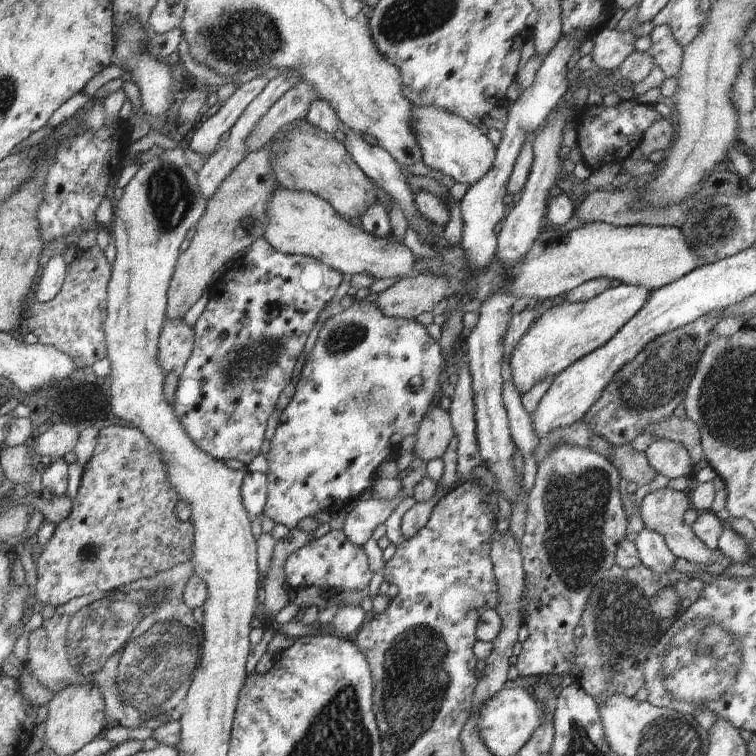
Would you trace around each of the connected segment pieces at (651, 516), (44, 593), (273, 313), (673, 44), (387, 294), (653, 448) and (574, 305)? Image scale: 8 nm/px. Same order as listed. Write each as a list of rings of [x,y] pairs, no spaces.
[[[670,487],[656,489],[648,493],[640,504],[640,516],[644,522],[644,529],[656,531],[660,536],[664,537],[668,548],[677,558],[684,558],[698,564],[704,564],[720,570],[722,563],[717,563],[713,558],[712,550],[709,549],[695,534],[691,527],[683,521],[684,512],[691,508],[691,499],[688,492],[677,491]]]
[[[100,427],[92,457],[83,466],[81,483],[70,514],[55,526],[49,542],[38,556],[35,596],[43,605],[60,606],[95,590],[109,592],[143,578],[150,578],[193,557],[194,525],[180,521],[174,507],[181,500],[168,480],[161,452],[136,427]]]
[[[260,237],[252,242],[251,245],[248,245],[244,253],[238,258],[234,258],[230,264],[227,270],[223,272],[220,282],[213,282],[208,287],[209,301],[197,320],[197,323],[193,326],[194,344],[192,354],[186,361],[184,368],[181,369],[176,398],[172,407],[175,415],[179,418],[181,425],[184,427],[184,430],[188,433],[188,436],[190,436],[195,444],[206,454],[222,462],[225,460],[240,460],[240,462],[248,465],[254,460],[257,454],[265,450],[267,446],[264,439],[266,423],[272,412],[276,409],[278,396],[280,396],[280,392],[286,388],[286,384],[288,384],[290,378],[292,378],[294,364],[296,364],[298,356],[302,354],[302,350],[304,350],[304,344],[306,344],[306,339],[310,331],[314,328],[318,315],[326,308],[330,300],[334,298],[334,294],[336,294],[336,290],[338,290],[338,286],[342,284],[344,278],[340,271],[326,266],[321,260],[304,255],[281,253],[280,251],[274,250],[264,237]]]
[[[658,23],[648,36],[651,38],[649,53],[654,59],[655,66],[660,66],[667,77],[677,78],[683,61],[683,48],[673,37],[672,29]]]
[[[420,273],[401,278],[382,291],[374,303],[386,316],[415,319],[419,314],[432,312],[434,306],[451,294],[448,277]]]
[[[668,439],[654,440],[644,452],[650,466],[670,480],[692,476],[692,466],[689,452],[682,444]]]
[[[642,285],[608,287],[587,301],[553,304],[525,330],[509,354],[511,378],[508,382],[523,396],[546,376],[556,376],[569,364],[606,344],[647,302],[651,292]]]

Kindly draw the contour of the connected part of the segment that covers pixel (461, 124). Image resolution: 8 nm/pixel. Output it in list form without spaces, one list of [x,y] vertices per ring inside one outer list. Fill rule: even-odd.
[[[415,106],[411,114],[411,130],[421,150],[421,160],[433,173],[448,174],[455,182],[473,185],[493,165],[496,148],[476,125],[437,106]]]

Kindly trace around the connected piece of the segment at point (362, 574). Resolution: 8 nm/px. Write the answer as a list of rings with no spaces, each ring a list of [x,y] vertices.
[[[329,531],[318,539],[295,550],[284,563],[287,586],[298,588],[343,588],[362,590],[369,585],[373,572],[361,546],[356,546],[342,531]]]

